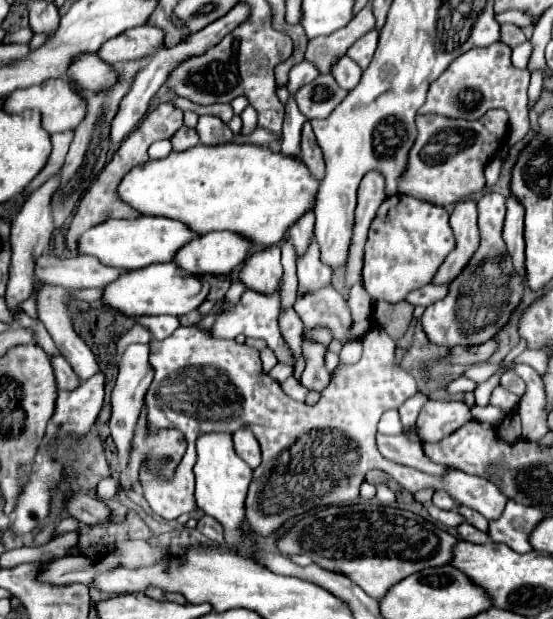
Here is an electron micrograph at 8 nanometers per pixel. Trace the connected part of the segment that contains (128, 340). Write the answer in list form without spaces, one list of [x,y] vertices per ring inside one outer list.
[[[136,324],[136,326],[132,326],[132,328],[118,340],[116,350],[118,350],[118,354],[124,354],[124,350],[126,350],[130,344],[134,344],[134,342],[148,342],[148,340],[152,340],[150,330],[144,328],[144,326],[140,326],[140,324]]]

